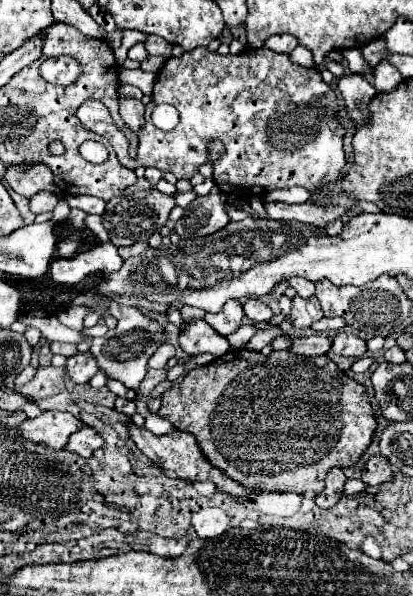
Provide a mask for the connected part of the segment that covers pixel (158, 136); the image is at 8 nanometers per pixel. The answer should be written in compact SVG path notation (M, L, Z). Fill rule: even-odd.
M199 47L199 49L193 49L193 51L187 51L183 57L171 57L165 61L165 65L161 67L161 71L157 73L157 81L155 81L155 89L153 89L153 97L151 97L151 103L145 107L145 125L139 133L139 149L137 149L137 157L131 161L121 161L121 164L128 169L136 170L140 166L144 167L157 167L161 171L171 171L177 179L191 179L199 167L203 163L209 161L207 157L207 143L213 141L213 139L219 139L223 141L225 145L225 153L221 159L213 161L213 179L217 183L217 187L229 195L229 197L235 197L235 199L251 199L251 197L259 197L263 193L269 193L269 191L277 191L277 189L289 189L289 187L305 187L309 191L315 191L319 187L325 187L329 183L337 183L341 177L343 177L343 167L345 167L345 153L343 153L343 135L345 135L345 129L341 125L341 121L337 119L337 113L339 113L339 103L337 103L337 95L335 91L321 79L321 73L317 69L307 69L307 67L301 67L297 63L293 63L289 59L287 53L275 53L267 47L261 47L261 49L245 49L237 55L219 55L219 53L211 53L207 47ZM159 103L169 103L173 105L177 111L179 111L179 125L173 129L173 131L161 131L157 129L153 123L151 123L151 111L155 105Z

